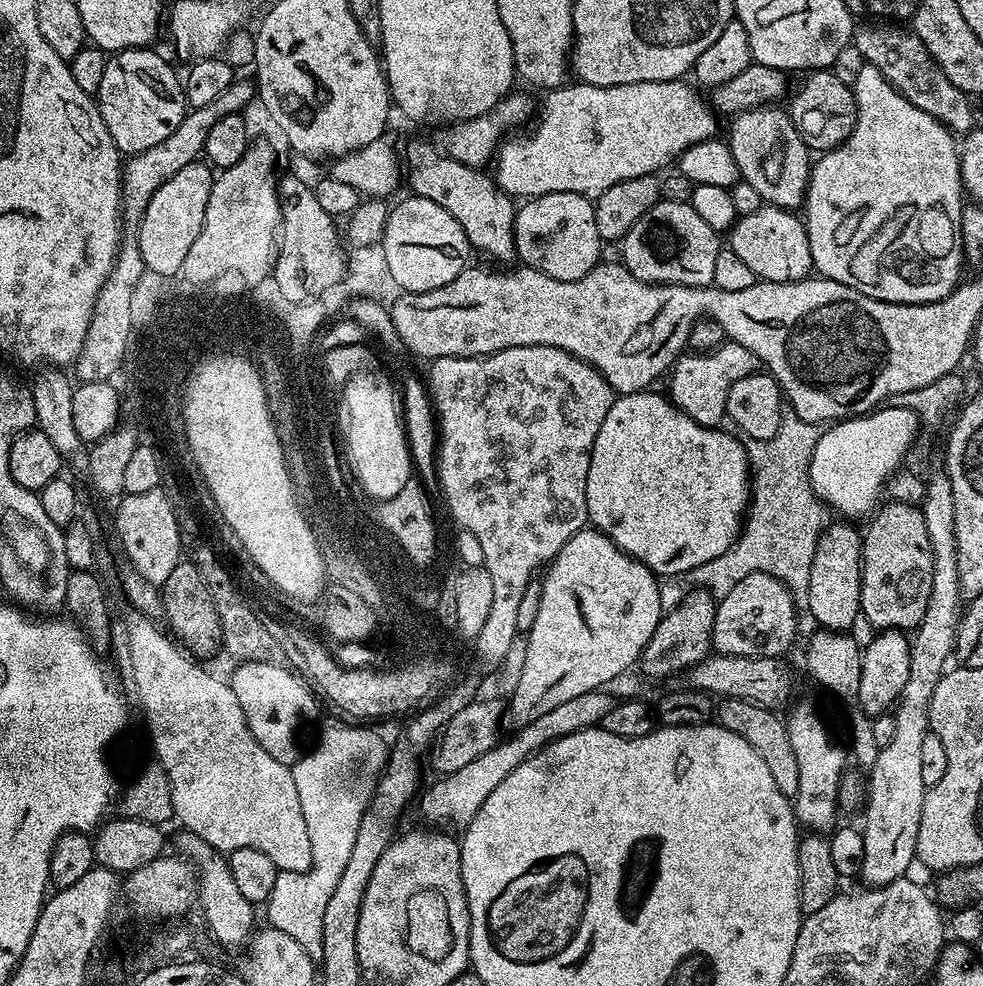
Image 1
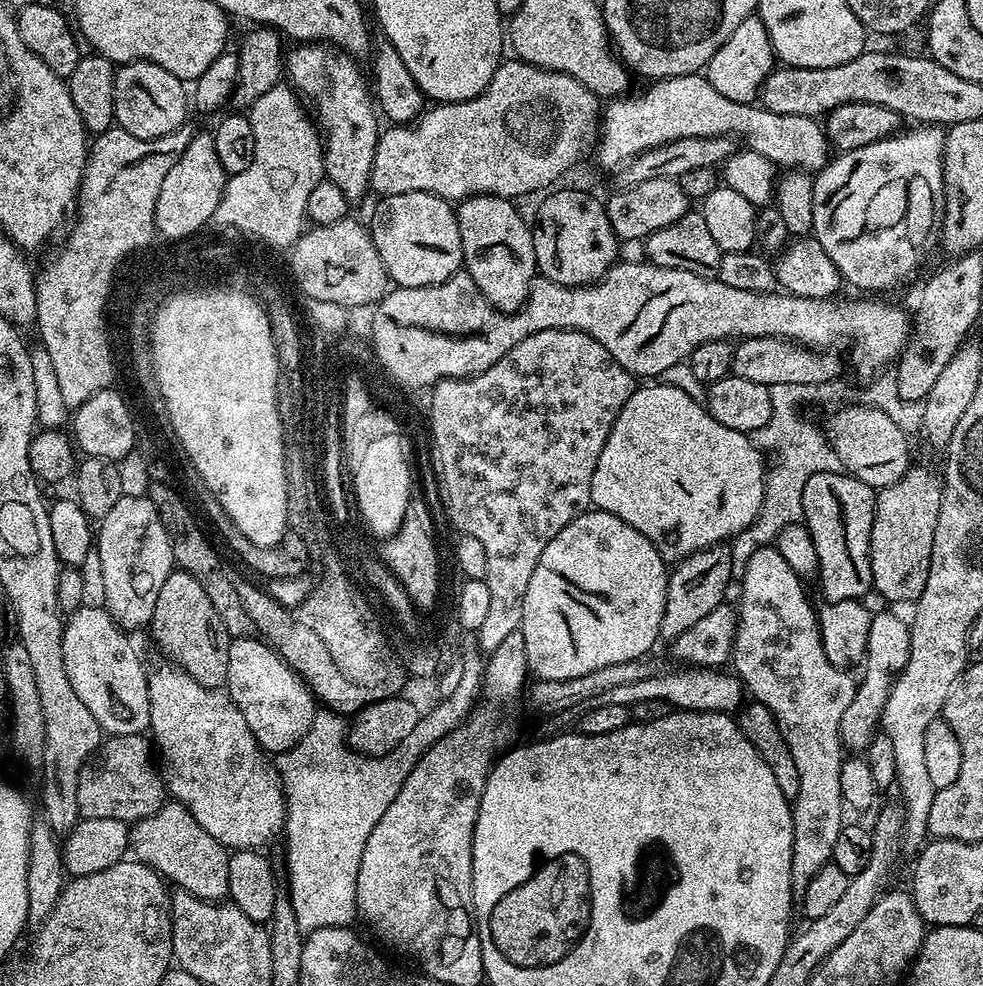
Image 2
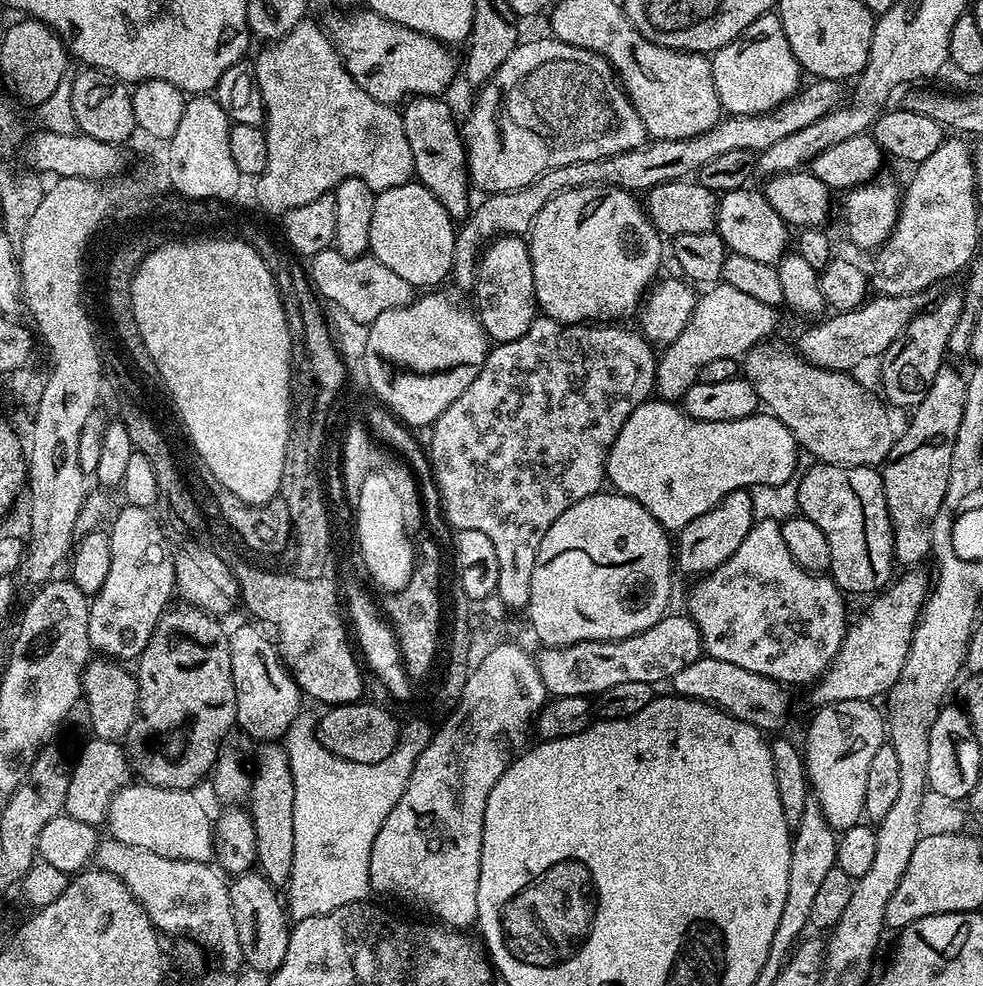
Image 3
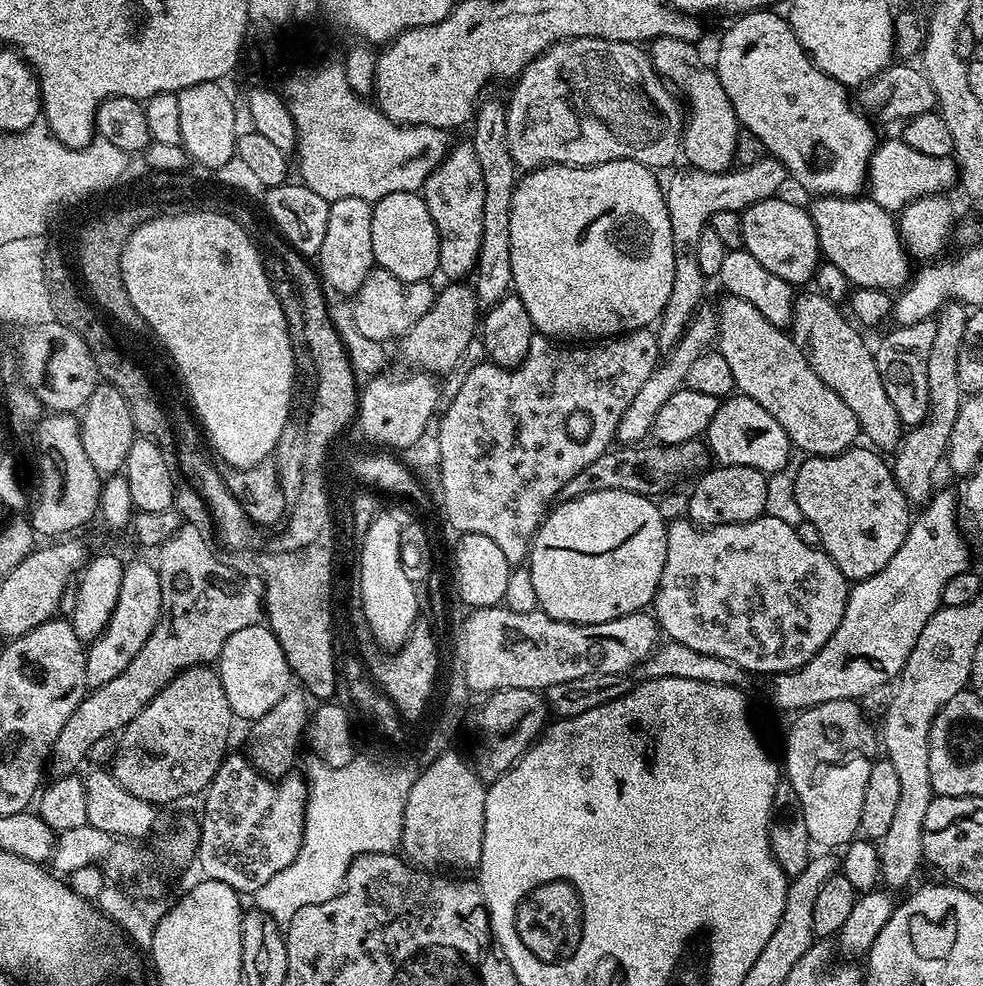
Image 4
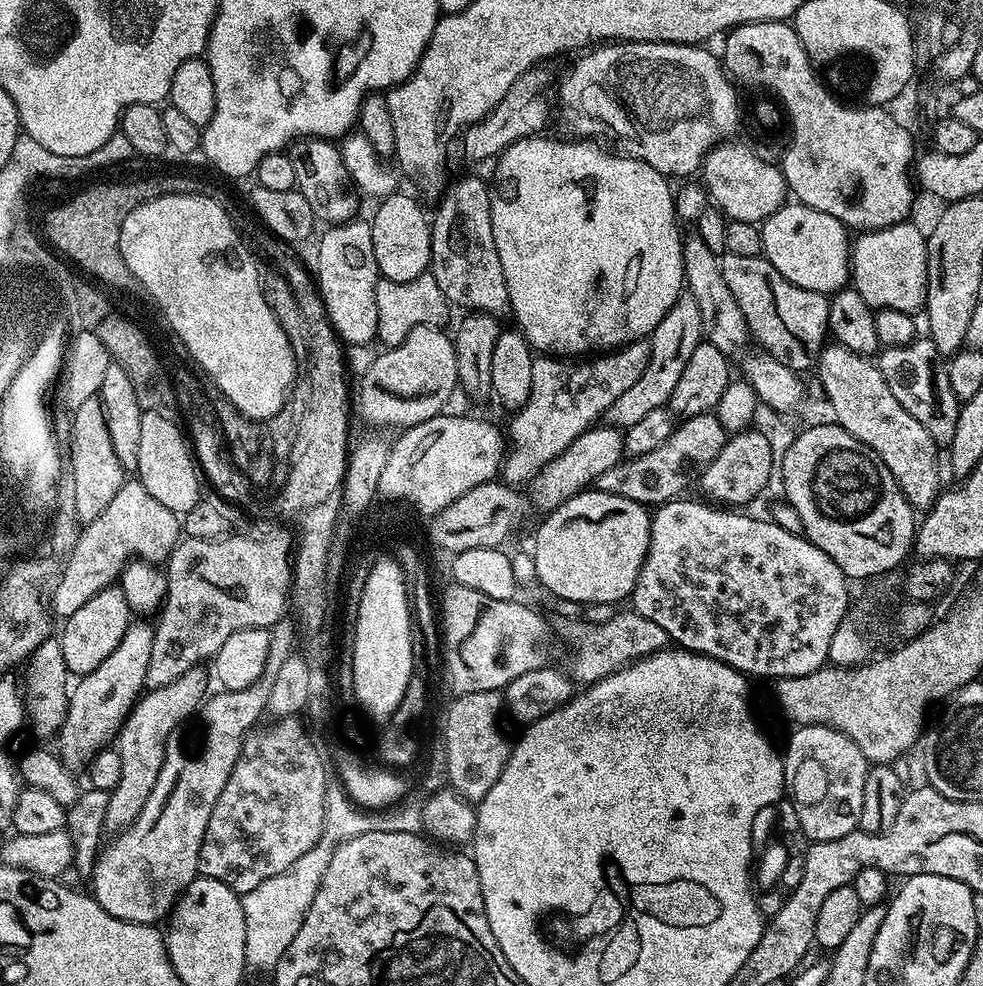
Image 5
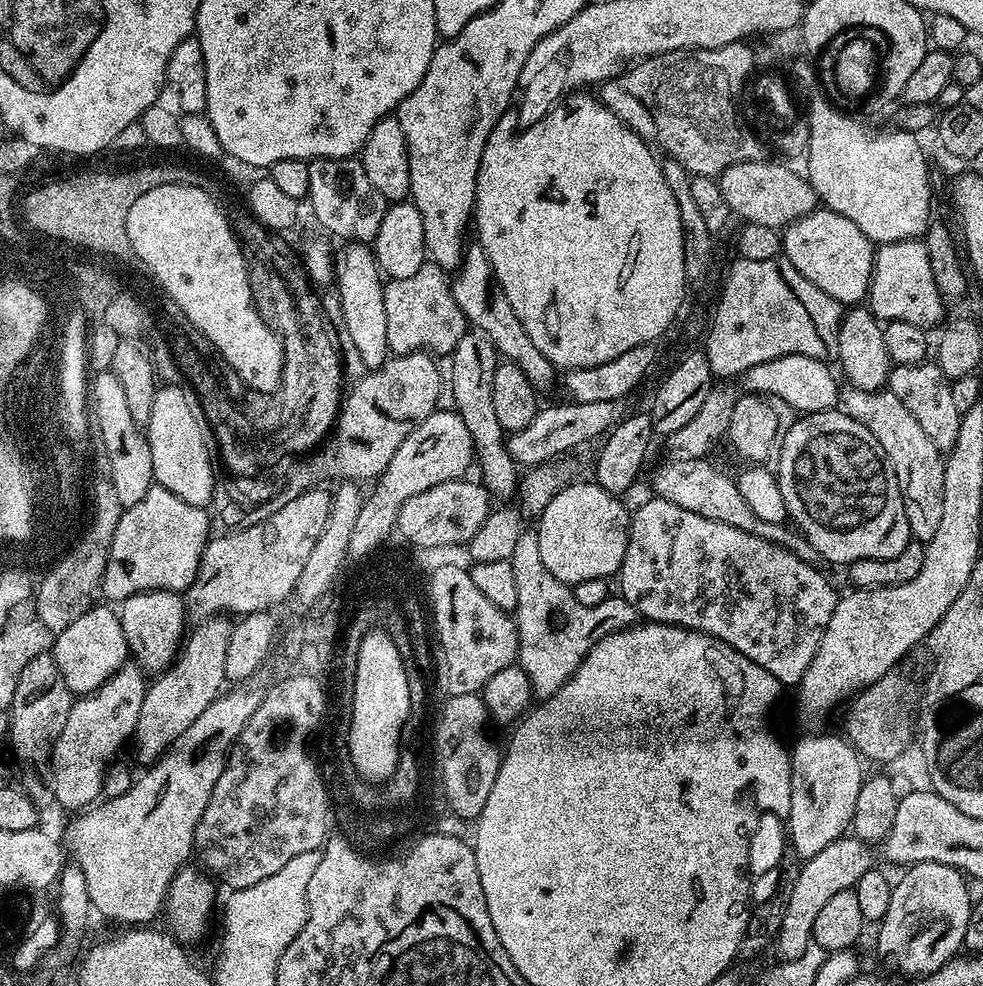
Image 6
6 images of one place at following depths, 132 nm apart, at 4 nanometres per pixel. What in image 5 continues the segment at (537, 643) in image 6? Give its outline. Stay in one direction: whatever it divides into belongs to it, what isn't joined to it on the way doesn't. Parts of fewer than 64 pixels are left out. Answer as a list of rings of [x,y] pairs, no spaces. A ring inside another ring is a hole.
[[[635,610],[620,612],[601,624],[588,624],[576,632],[576,649],[572,652],[572,661],[566,665],[566,671],[577,685],[587,686],[596,683],[597,680],[617,672],[626,664],[634,660],[640,660],[655,652],[662,652],[669,647],[670,641],[666,630],[650,618],[642,618]]]

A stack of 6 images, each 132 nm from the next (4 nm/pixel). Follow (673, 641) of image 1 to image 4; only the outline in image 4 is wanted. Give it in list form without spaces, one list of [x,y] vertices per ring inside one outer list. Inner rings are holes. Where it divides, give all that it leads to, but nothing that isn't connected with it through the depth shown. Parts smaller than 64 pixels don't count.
[[[720,464],[709,467],[697,480],[700,481],[692,488],[692,497],[688,500],[686,512],[687,519],[693,524],[702,528],[713,528],[719,524],[750,522],[765,515],[768,476],[756,468]]]

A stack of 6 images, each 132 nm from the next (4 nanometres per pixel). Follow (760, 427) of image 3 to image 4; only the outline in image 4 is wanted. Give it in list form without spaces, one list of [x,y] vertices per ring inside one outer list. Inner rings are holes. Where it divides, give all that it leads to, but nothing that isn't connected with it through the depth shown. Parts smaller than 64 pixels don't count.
[[[733,394],[723,401],[714,414],[706,433],[706,443],[713,457],[717,456],[720,464],[750,466],[765,474],[771,474],[788,466],[788,457],[793,455],[794,445],[787,438],[780,440],[752,440],[752,416],[764,416],[762,406],[748,396]]]

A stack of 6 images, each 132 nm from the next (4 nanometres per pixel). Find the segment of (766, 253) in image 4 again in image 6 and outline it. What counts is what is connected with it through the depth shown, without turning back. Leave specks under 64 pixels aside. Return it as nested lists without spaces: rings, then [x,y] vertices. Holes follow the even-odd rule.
[[[817,210],[787,225],[782,232],[782,256],[791,262],[794,270],[810,278],[818,290],[826,290],[842,306],[859,305],[872,285],[874,245],[850,218],[837,212]]]

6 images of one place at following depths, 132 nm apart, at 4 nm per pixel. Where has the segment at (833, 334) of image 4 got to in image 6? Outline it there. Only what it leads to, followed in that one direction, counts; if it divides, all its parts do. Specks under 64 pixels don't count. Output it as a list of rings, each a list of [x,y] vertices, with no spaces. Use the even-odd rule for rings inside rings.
[[[848,386],[841,391],[838,404],[850,418],[862,422],[862,426],[866,426],[866,430],[870,430],[870,434],[874,434],[882,446],[887,463],[896,475],[913,537],[920,542],[934,538],[938,522],[942,522],[945,457],[936,449],[934,442],[926,438],[922,426],[914,422],[910,410],[906,410],[906,406],[902,406],[900,399],[890,390],[863,392]]]

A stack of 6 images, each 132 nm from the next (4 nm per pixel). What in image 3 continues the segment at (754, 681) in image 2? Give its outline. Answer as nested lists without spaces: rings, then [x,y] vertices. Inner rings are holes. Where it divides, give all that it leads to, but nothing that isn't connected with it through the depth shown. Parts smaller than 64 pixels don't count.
[[[756,520],[746,538],[742,538],[742,546],[722,566],[693,583],[696,585],[688,596],[686,612],[698,626],[707,655],[742,666],[742,670],[754,670],[754,674],[778,680],[785,686],[811,685],[832,665],[844,641],[846,596],[831,575],[807,572],[798,564],[789,537],[787,540],[780,528],[783,527],[777,521]],[[809,802],[806,810],[802,810],[802,818],[794,825],[794,831],[792,832],[790,874],[786,881],[786,903],[782,906],[782,915],[778,917],[778,930],[774,930],[774,942],[770,942],[770,954],[766,954],[766,963],[772,964],[772,968],[776,968],[776,964],[786,963],[798,938],[805,935],[804,928],[807,929],[810,925],[810,909],[813,906],[816,893],[820,889],[822,881],[826,879],[826,874],[830,874],[830,870],[836,867],[837,839],[837,829],[832,828],[826,822],[820,805],[815,802]]]

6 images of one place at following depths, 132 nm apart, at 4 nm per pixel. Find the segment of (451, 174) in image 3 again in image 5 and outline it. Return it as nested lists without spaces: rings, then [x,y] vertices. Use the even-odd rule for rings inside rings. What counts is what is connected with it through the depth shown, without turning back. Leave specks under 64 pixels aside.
[[[460,176],[439,197],[440,209],[431,213],[432,263],[430,271],[449,305],[473,312],[507,313],[508,291],[502,274],[502,258],[494,246],[490,218],[490,188],[480,176]]]

